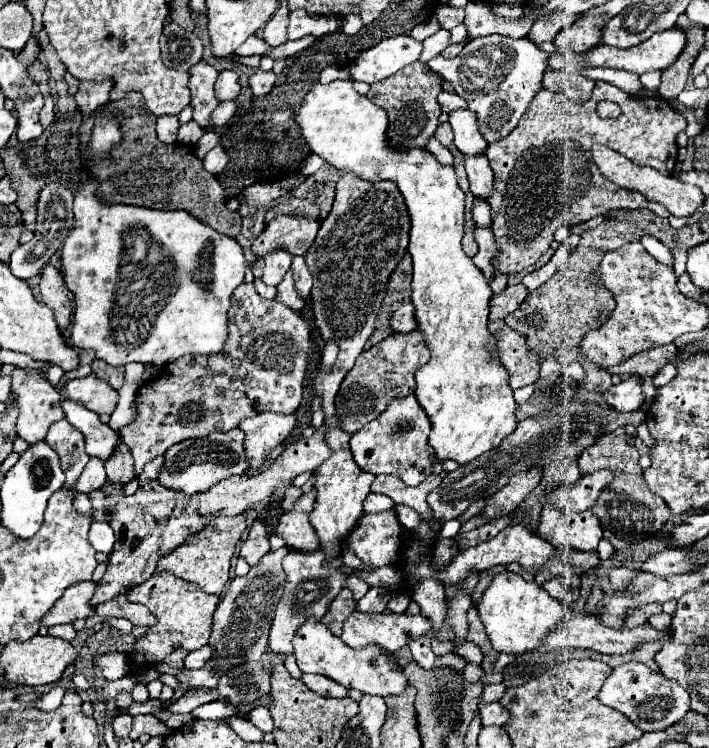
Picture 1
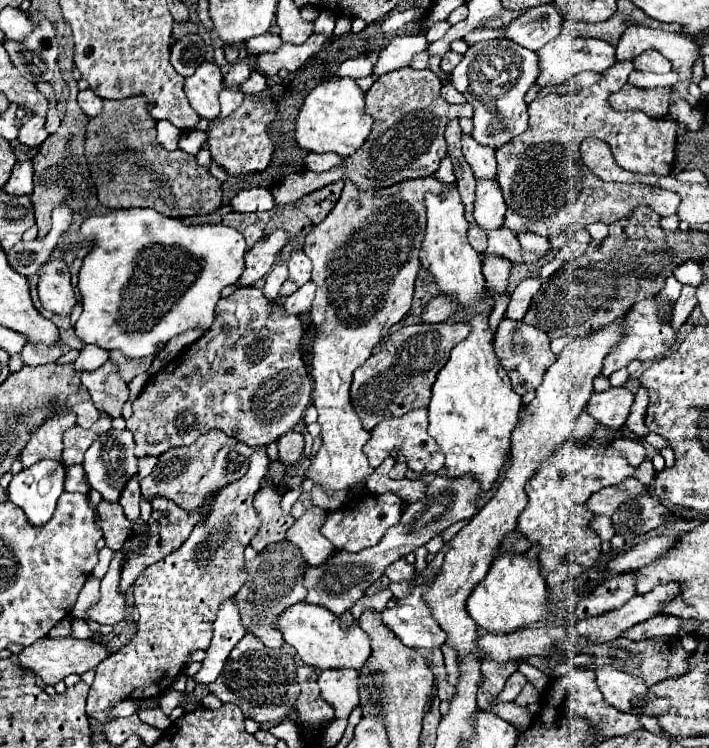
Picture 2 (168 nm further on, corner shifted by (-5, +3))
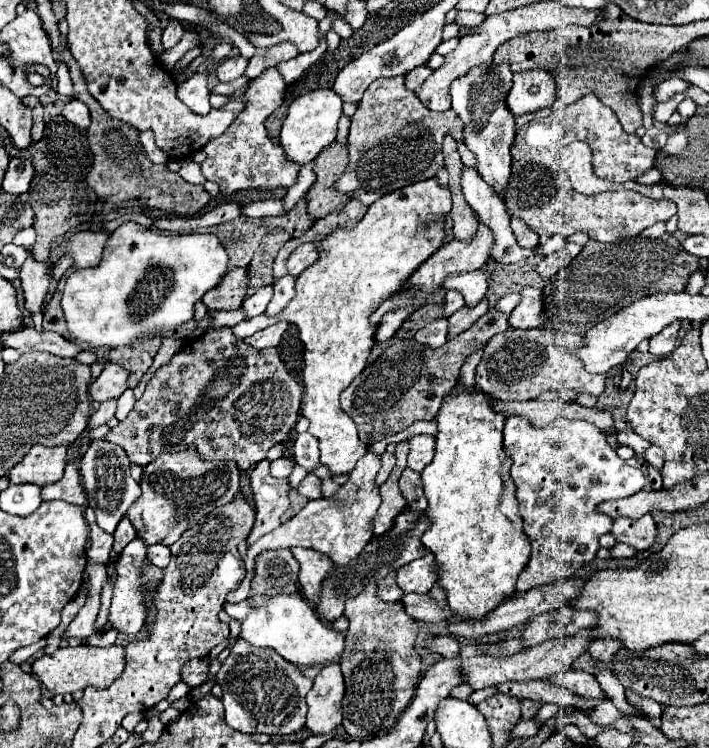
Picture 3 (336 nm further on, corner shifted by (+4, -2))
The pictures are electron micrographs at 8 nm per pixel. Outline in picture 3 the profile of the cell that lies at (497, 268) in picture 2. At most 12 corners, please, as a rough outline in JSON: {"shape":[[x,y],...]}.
{"shape":[[483,299],[473,309],[461,307],[447,319],[447,339],[471,329],[489,303]]}

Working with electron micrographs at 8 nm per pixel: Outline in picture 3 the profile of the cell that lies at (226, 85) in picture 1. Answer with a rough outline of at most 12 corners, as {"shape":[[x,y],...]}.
{"shape":[[227,57],[215,65],[219,81],[243,75],[247,59]]}

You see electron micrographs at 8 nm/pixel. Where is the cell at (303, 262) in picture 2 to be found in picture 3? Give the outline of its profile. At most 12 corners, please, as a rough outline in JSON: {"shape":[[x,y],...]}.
{"shape":[[303,243],[287,261],[287,271],[301,275],[317,259],[315,243]]}

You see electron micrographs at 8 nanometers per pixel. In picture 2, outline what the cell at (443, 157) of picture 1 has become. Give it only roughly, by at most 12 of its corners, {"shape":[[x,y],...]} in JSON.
{"shape":[[448,154],[440,160],[436,178],[442,182],[454,182]]}

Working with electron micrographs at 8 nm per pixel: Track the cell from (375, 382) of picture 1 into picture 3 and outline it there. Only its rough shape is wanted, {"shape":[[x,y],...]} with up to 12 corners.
{"shape":[[491,307],[435,351],[393,339],[341,393],[373,445],[431,421],[509,313]]}

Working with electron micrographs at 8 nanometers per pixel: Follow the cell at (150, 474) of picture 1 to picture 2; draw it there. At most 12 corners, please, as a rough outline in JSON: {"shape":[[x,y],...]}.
{"shape":[[140,458],[138,478],[140,480],[152,472],[158,458]]}

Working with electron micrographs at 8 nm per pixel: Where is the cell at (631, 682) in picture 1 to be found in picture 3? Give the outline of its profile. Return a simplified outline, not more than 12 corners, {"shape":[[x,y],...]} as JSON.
{"shape":[[567,669],[547,681],[597,699],[603,689],[585,671]]}

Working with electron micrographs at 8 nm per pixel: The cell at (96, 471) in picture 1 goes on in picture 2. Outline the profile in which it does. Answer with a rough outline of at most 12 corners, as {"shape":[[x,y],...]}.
{"shape":[[82,466],[66,468],[64,490],[88,494]]}

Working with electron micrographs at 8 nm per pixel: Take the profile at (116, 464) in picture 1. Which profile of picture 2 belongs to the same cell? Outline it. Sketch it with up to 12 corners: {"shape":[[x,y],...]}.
{"shape":[[132,476],[120,494],[130,522],[140,518],[140,484]]}

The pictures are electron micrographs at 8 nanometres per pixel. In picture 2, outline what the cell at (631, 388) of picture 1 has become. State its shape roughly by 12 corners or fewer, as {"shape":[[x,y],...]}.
{"shape":[[594,392],[588,412],[608,428],[624,426],[634,394]]}

